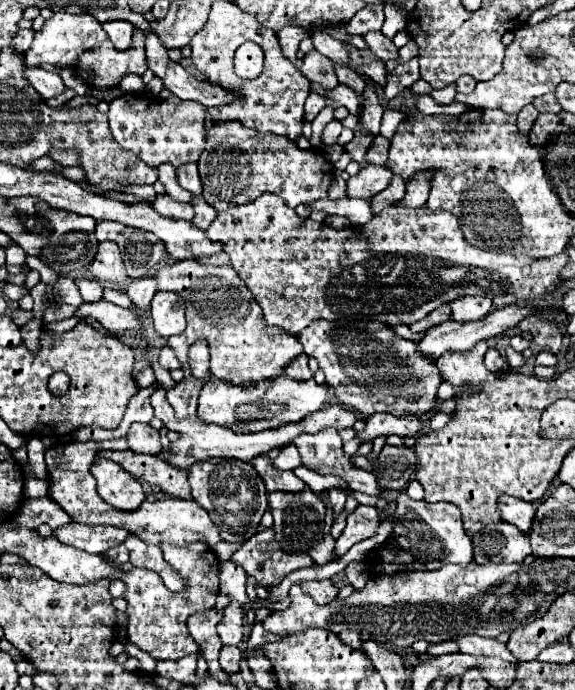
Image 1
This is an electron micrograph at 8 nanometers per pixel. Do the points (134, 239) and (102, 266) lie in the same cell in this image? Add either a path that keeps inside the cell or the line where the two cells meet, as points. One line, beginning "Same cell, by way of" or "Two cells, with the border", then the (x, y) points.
Two cells, with the border (104, 240), (112, 239), (118, 245), (128, 276), (131, 279)

